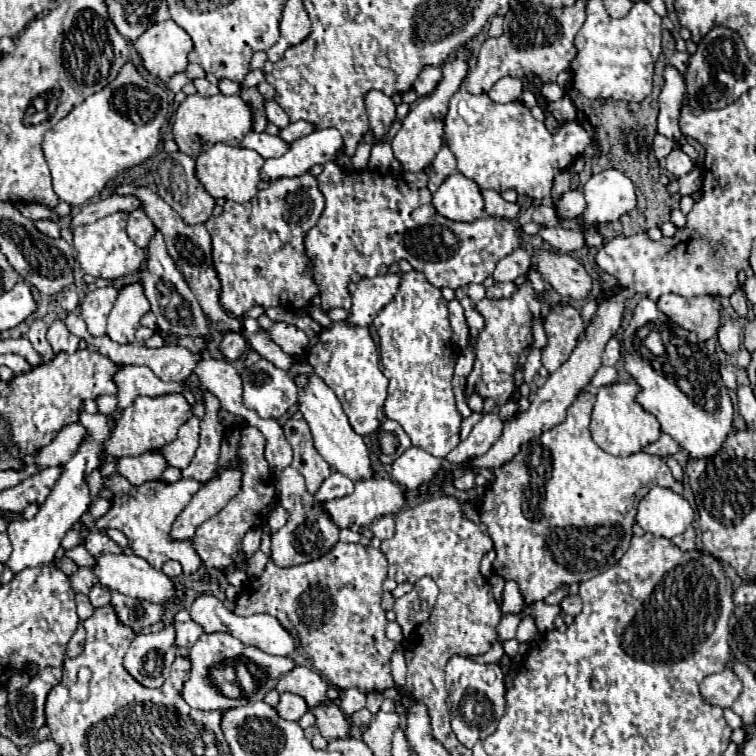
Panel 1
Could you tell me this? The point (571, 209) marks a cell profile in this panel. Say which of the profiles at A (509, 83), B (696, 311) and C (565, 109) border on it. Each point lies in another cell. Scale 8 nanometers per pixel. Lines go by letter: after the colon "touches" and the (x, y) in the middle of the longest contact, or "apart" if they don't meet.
A: apart
B: apart
C: apart

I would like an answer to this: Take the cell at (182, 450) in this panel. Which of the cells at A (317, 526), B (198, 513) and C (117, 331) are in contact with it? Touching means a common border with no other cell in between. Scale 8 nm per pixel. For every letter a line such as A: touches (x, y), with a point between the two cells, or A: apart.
A: apart
B: apart
C: apart

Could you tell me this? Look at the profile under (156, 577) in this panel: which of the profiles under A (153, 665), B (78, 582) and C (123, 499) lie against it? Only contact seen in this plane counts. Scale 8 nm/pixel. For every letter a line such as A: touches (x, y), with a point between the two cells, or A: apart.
A: apart
B: touches (94, 574)
C: touches (145, 560)

